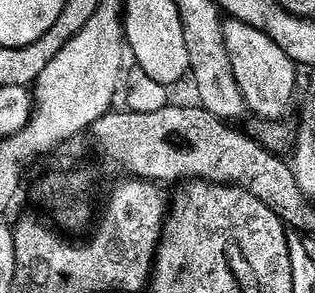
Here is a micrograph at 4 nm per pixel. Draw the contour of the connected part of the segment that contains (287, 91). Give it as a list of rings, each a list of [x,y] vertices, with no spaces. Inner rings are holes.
[[[229,19],[225,25],[227,53],[231,57],[231,69],[235,73],[235,81],[239,81],[239,89],[245,98],[245,106],[250,112],[258,115],[261,121],[281,121],[293,107],[293,98],[297,95],[297,74],[299,68],[292,63],[267,37],[265,31],[255,29],[238,19]]]

